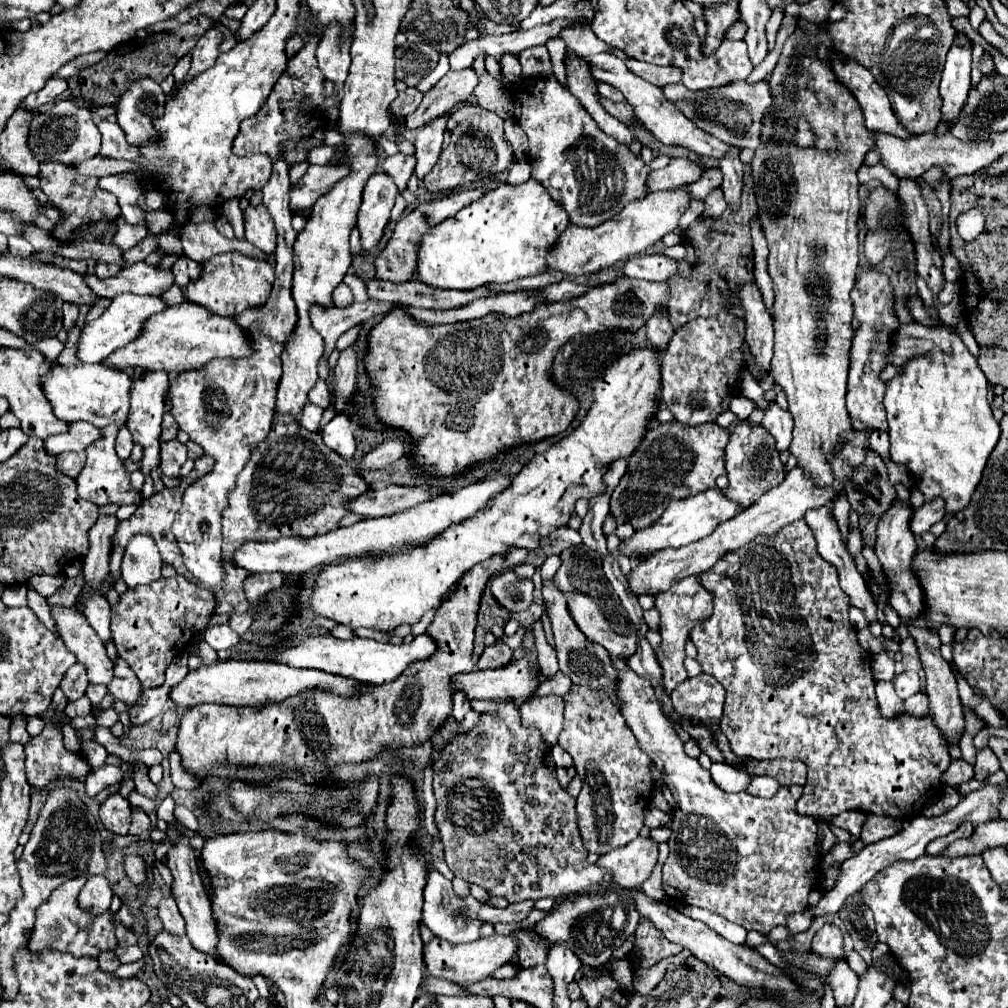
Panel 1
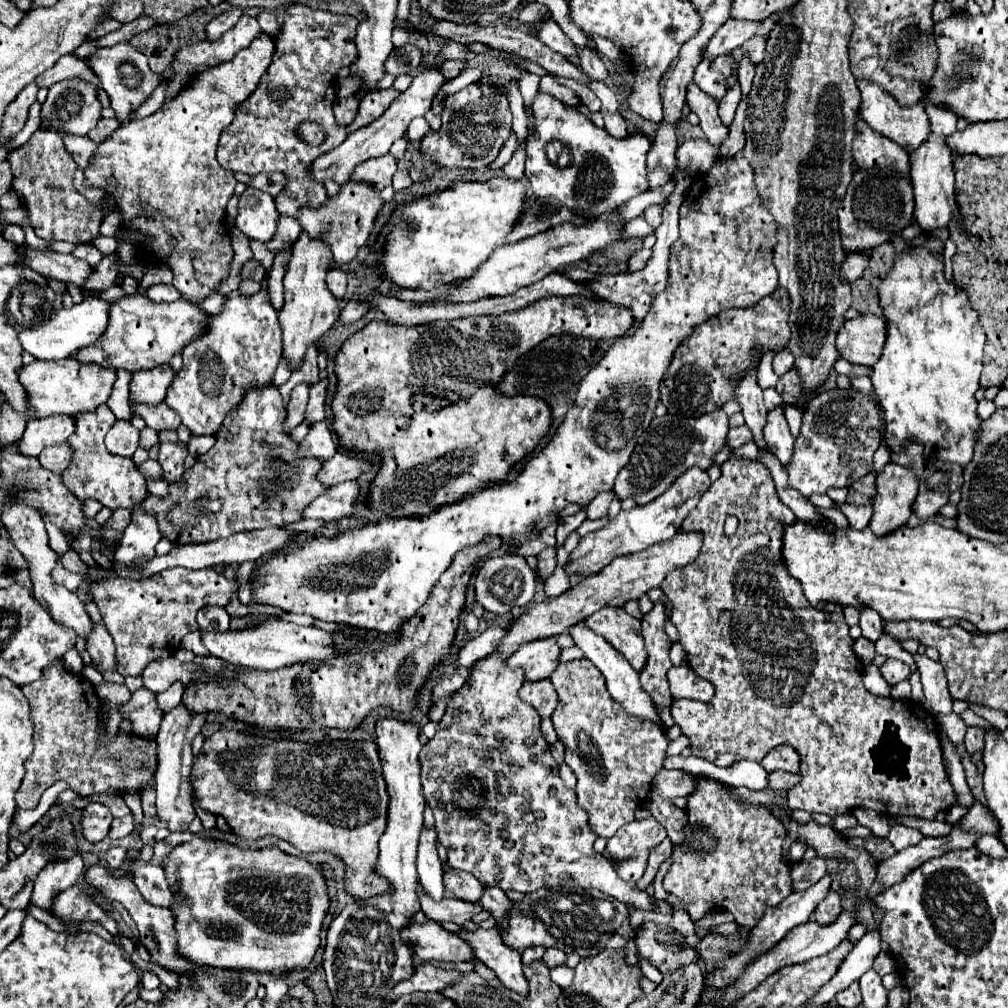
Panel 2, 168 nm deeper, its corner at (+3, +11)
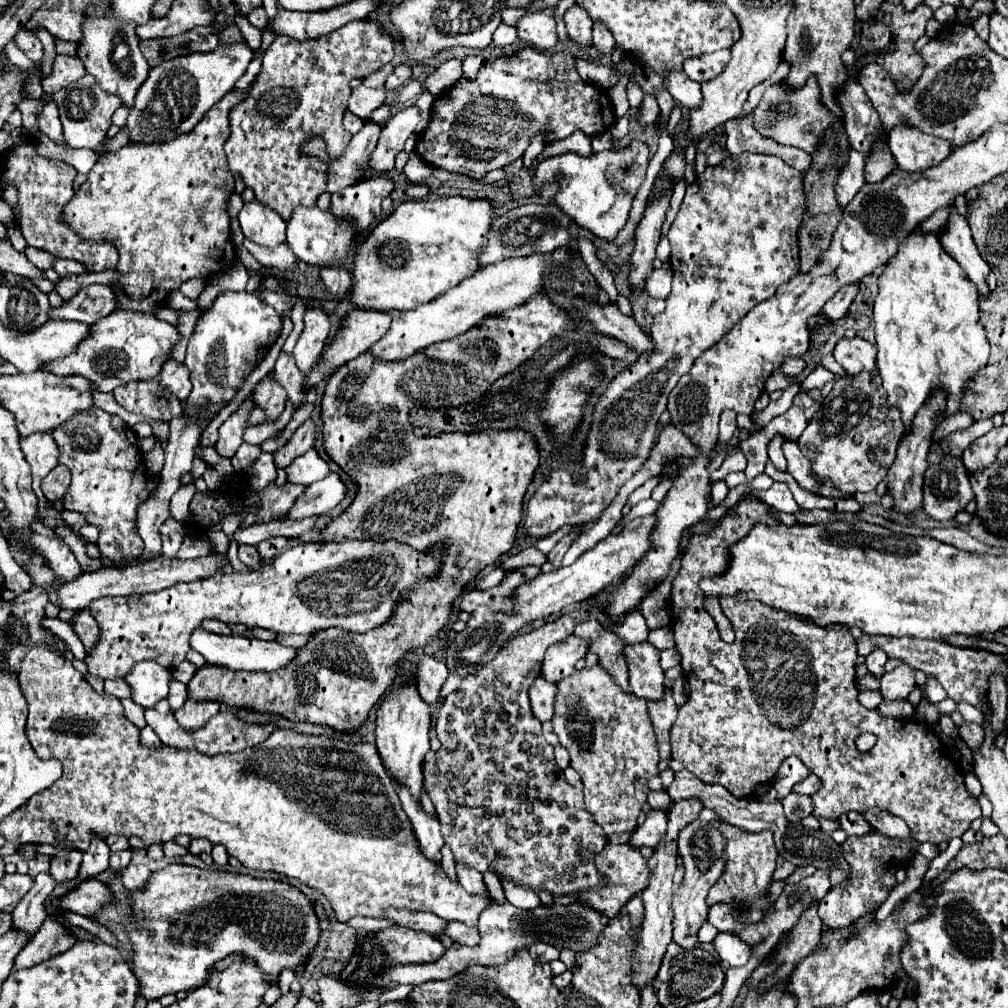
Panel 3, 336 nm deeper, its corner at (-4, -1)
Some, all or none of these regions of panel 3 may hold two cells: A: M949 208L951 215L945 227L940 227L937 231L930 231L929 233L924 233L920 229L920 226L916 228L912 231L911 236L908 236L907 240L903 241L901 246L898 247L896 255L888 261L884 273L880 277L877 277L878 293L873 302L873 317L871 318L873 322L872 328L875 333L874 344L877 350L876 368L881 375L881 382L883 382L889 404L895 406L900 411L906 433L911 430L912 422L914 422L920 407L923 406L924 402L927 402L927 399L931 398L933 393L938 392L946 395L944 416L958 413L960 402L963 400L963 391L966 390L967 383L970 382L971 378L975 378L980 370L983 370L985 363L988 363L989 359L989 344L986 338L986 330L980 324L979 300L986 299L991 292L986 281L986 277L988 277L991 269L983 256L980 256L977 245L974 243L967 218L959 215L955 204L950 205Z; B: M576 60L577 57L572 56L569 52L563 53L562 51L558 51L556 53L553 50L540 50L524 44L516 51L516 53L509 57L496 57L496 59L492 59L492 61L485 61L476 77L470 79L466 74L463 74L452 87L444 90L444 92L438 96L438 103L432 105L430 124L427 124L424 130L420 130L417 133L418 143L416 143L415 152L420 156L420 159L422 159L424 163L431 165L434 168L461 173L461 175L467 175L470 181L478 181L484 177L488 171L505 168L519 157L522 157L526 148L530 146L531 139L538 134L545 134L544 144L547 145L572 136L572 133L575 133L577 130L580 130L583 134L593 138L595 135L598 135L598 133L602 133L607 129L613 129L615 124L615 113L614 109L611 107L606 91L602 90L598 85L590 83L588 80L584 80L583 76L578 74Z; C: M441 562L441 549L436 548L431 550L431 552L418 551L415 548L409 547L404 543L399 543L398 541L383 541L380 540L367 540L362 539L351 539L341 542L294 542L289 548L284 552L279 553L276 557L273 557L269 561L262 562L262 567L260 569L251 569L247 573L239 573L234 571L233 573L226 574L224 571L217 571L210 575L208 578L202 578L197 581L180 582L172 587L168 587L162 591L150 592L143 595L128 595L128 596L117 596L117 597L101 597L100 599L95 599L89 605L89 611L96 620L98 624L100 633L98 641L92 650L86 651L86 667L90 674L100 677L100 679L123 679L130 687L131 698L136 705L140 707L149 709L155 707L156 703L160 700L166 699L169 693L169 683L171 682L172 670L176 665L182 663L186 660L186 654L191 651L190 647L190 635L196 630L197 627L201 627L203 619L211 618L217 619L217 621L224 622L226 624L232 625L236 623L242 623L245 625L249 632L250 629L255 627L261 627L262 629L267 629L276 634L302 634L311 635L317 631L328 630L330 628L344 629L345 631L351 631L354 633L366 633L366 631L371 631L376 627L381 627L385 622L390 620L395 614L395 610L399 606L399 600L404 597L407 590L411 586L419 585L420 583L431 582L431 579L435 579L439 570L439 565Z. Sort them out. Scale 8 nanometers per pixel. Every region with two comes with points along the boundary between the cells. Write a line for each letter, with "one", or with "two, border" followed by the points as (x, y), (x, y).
A: two, border (945, 227), (939, 236), (940, 246), (959, 265), (980, 298)
B: one
C: two, border (171, 670), (149, 659), (140, 660), (131, 667), (123, 677), (124, 679)

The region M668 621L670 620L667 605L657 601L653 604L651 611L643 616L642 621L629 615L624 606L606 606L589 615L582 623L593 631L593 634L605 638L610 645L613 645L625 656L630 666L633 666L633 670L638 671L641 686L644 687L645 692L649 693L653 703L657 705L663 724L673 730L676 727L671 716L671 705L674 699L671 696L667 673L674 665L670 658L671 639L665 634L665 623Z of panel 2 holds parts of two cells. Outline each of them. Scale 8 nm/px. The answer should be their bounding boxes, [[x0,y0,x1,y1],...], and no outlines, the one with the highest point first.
[[638,601,676,730],[582,606,647,671]]

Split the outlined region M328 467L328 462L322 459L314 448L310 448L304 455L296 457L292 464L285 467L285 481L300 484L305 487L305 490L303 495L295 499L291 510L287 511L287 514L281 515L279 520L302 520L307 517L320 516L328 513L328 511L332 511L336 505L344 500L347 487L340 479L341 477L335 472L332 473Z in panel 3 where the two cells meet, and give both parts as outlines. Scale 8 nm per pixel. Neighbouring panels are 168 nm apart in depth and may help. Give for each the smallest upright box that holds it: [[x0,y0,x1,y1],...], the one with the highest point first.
[[285,448,331,487],[279,472,347,520]]

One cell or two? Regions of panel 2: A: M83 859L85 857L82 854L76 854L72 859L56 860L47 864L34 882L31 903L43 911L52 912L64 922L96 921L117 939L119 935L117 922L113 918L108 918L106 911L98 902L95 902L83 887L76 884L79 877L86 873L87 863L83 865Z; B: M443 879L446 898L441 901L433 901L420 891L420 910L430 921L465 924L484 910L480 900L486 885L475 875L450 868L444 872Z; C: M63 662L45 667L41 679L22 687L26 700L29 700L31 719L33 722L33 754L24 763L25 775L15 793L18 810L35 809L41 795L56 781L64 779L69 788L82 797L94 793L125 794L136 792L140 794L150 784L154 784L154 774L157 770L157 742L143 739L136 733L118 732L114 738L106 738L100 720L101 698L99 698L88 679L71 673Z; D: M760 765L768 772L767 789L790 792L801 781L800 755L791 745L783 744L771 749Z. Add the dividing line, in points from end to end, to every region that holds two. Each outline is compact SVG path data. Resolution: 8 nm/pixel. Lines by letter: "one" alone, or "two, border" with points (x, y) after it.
A: two, border (76, 884), (68, 886), (52, 901), (50, 904), (51, 911)
B: two, border (446, 898), (456, 897), (479, 902)
C: one
D: two, border (768, 772), (780, 769), (789, 772), (799, 772)

